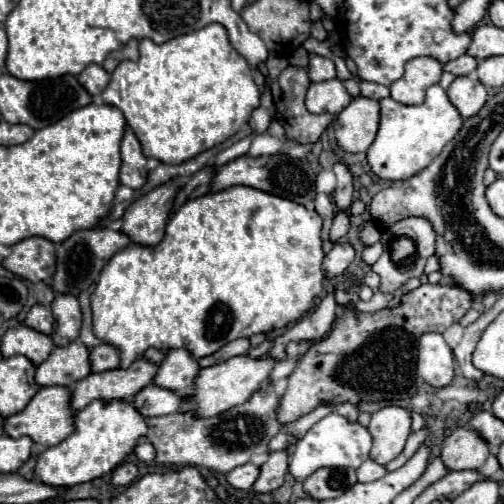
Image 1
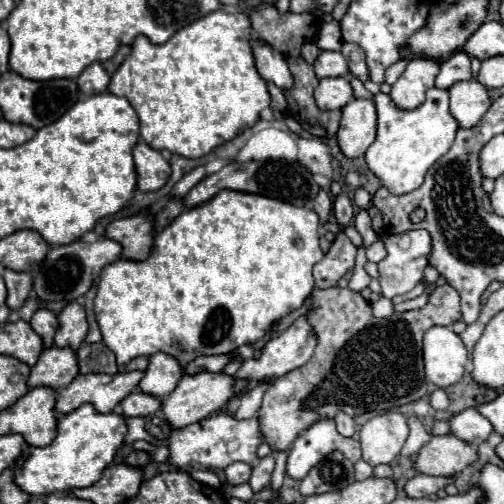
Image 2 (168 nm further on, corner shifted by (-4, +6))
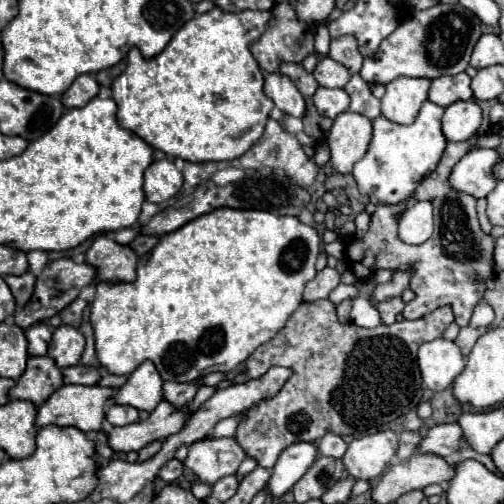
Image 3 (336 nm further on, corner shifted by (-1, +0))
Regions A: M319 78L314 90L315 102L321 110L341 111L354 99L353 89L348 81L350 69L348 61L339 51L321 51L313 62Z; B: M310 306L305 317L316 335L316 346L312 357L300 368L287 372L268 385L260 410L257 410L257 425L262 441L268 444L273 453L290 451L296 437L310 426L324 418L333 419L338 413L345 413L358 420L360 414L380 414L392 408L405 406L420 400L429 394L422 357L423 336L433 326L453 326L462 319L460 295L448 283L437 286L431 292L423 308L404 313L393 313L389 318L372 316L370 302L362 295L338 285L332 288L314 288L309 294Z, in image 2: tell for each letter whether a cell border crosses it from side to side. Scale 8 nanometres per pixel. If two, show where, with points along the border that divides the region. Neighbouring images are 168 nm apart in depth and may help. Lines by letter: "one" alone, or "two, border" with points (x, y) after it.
A: two, border (347, 77), (322, 77), (319, 79)
B: one

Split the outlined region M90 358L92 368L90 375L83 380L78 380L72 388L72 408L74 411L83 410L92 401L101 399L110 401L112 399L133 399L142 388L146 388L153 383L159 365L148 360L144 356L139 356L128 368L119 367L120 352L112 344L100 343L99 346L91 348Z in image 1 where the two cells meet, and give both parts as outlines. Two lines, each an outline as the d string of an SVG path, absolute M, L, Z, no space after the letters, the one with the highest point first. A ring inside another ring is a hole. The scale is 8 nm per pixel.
M100 343L99 346L91 348L90 358L91 373L112 370L120 364L120 352L112 344Z
M139 356L128 368L116 367L104 372L94 372L78 380L72 388L72 408L83 410L92 401L101 399L133 399L142 388L153 383L159 365Z

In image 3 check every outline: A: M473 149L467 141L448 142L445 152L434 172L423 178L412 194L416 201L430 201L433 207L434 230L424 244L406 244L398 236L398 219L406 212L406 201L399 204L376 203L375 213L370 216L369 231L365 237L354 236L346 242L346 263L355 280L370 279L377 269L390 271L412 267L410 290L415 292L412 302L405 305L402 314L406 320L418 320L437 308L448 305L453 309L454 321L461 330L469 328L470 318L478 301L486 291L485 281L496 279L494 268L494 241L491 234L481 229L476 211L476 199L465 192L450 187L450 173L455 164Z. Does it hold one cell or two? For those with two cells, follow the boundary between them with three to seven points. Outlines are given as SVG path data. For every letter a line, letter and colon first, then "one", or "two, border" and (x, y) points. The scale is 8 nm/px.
A: one

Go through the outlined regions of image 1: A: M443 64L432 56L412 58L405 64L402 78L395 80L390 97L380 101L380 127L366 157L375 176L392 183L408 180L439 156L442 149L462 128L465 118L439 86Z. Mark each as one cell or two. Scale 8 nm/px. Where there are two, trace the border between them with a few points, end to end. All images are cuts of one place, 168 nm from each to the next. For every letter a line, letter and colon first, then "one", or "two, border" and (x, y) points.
A: two, border (438, 84), (433, 83), (427, 89), (423, 101), (418, 104), (401, 103), (390, 97)

